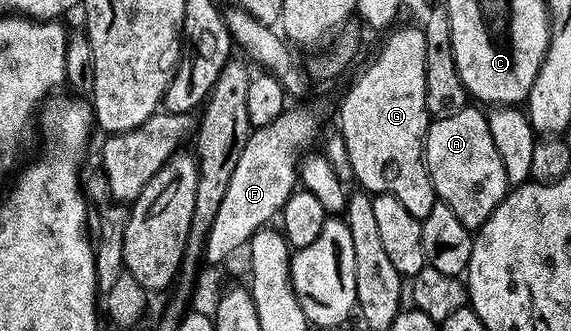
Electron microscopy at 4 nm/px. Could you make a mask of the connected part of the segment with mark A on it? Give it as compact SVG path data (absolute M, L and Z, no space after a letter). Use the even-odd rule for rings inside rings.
M466 107L455 111L455 115L430 120L429 130L425 136L425 165L429 168L431 183L438 198L444 201L447 207L451 207L455 215L459 215L459 219L470 231L481 228L481 224L488 219L491 211L495 211L495 207L499 207L499 203L510 188L507 175L504 173L503 161L491 137L486 114L473 108L477 107Z

